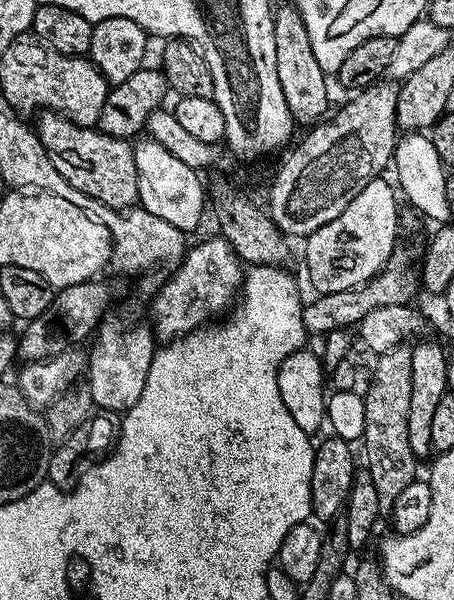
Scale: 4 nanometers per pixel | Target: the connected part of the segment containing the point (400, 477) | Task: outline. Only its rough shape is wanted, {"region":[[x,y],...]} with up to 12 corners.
{"region":[[412,346],[378,354],[365,467],[380,514],[417,480]]}

